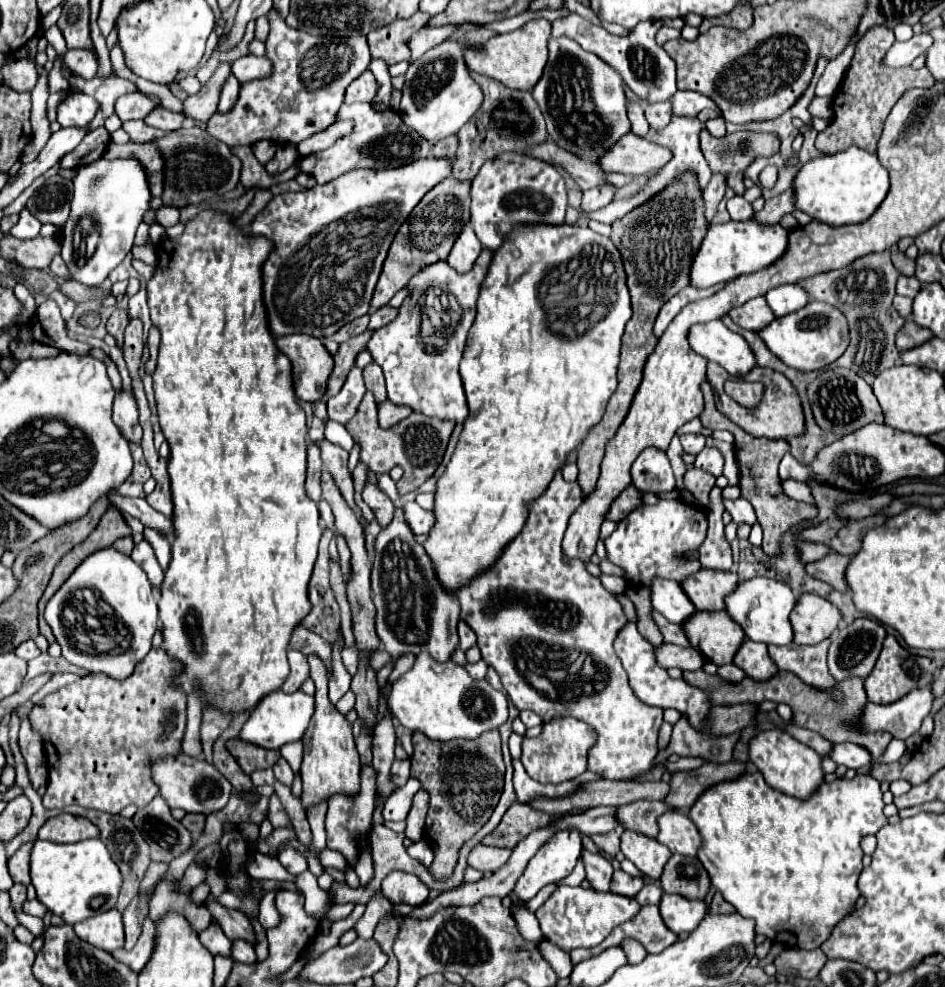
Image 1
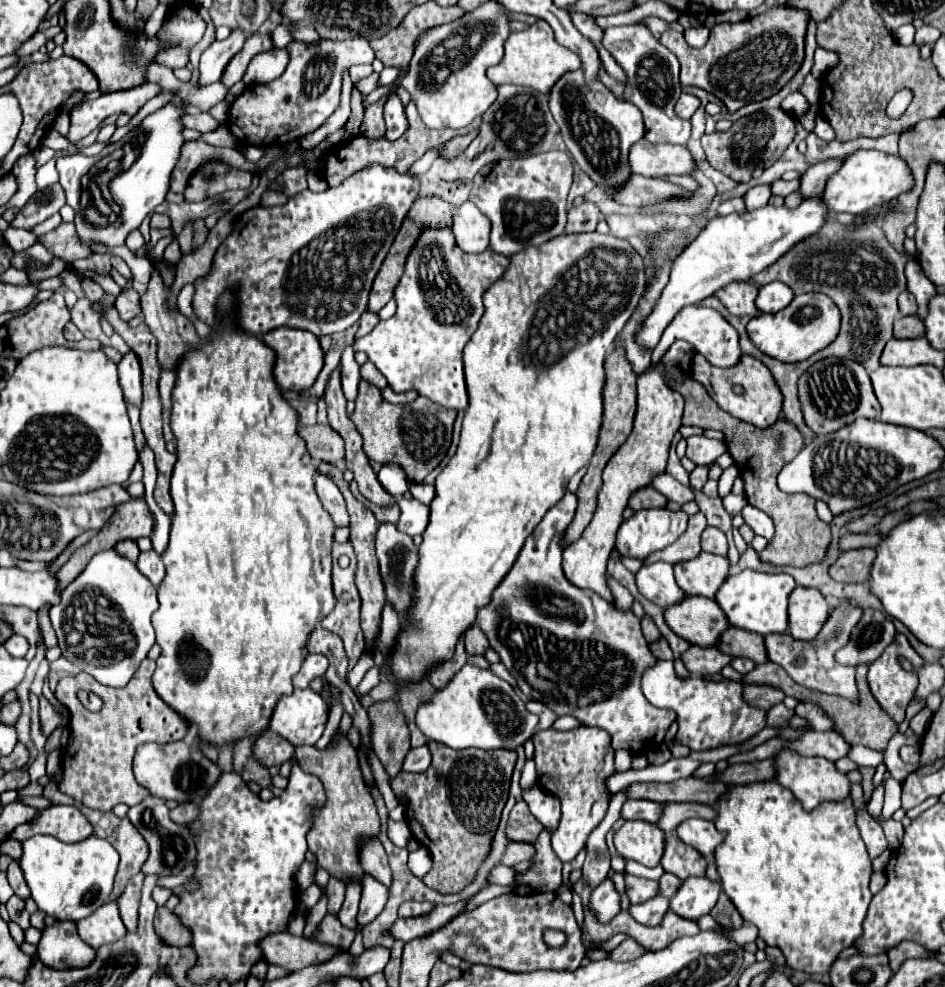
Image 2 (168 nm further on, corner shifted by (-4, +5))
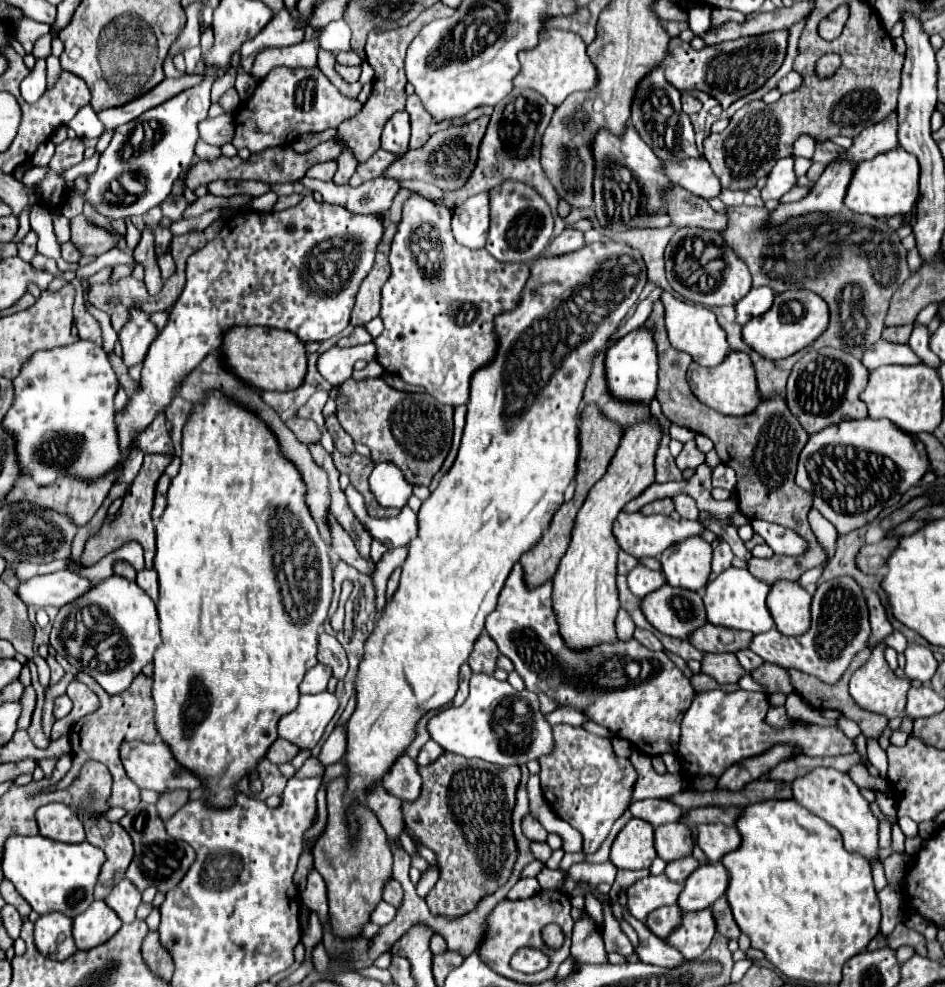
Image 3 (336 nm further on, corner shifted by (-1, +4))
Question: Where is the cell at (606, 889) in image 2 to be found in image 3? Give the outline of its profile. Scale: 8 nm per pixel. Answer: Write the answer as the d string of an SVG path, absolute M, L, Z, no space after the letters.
M584 910L582 918L574 924L572 934L572 956L576 958L576 964L582 966L582 962L606 962L606 950L602 940L602 926Z

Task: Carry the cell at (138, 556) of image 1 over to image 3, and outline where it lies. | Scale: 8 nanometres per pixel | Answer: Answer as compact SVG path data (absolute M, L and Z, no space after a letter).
M144 568L144 570L140 570L138 576L136 576L136 584L138 584L140 588L144 588L144 592L146 592L152 600L158 598L158 574L156 574L154 568Z

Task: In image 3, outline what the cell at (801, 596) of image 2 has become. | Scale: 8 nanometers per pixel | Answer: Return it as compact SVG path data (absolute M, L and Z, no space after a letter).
M774 582L768 608L776 628L786 636L800 636L810 628L812 594L796 582Z

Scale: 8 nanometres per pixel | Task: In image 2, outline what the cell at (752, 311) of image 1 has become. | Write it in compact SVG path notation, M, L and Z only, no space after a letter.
M733 281L731 285L725 285L723 289L715 291L715 297L727 307L729 313L733 315L751 315L757 317L761 315L755 307L755 297L757 297L757 287L751 285L749 281Z

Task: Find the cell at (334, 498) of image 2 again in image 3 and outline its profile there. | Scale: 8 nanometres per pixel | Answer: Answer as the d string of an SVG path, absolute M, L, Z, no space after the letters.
M328 512L328 516L326 516L326 524L328 524L328 532L330 532L330 548L332 548L332 554L338 556L340 560L348 562L356 570L360 570L364 574L372 574L374 568L376 568L374 562L360 558L360 554L358 554L358 550L354 546L354 540L342 528L342 524L334 518L332 512Z

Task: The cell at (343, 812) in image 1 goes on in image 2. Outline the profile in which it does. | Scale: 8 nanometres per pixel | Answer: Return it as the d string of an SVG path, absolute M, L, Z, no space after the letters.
M373 839L373 841L367 841L367 843L363 845L361 863L363 863L363 869L365 869L371 877L375 877L379 883L383 883L385 887L391 885L391 869L389 869L387 853L385 853L381 841Z

